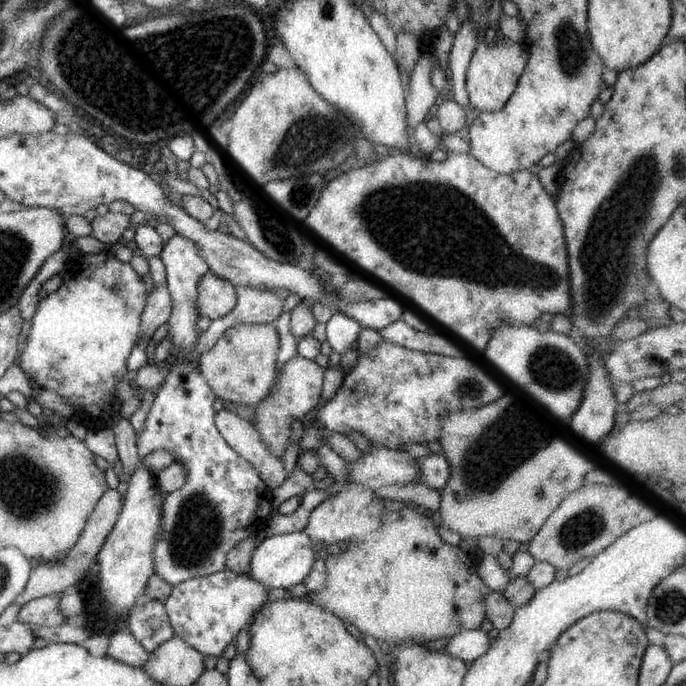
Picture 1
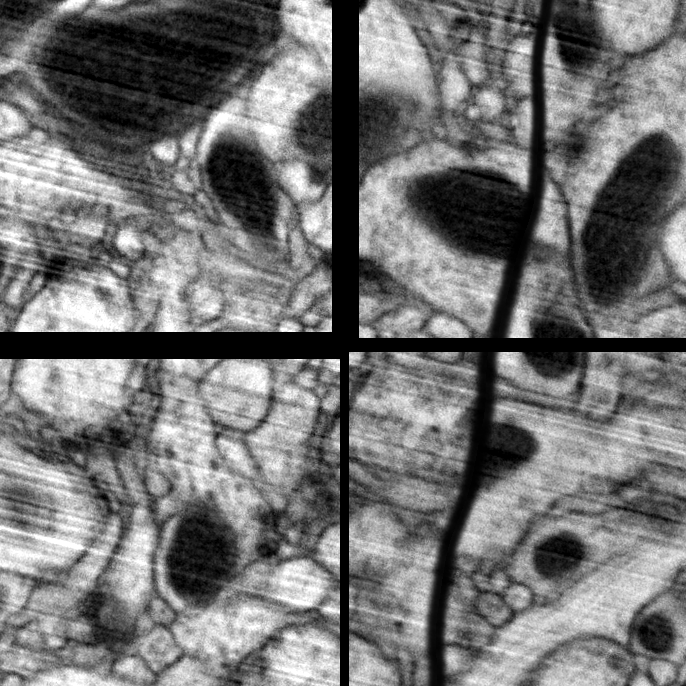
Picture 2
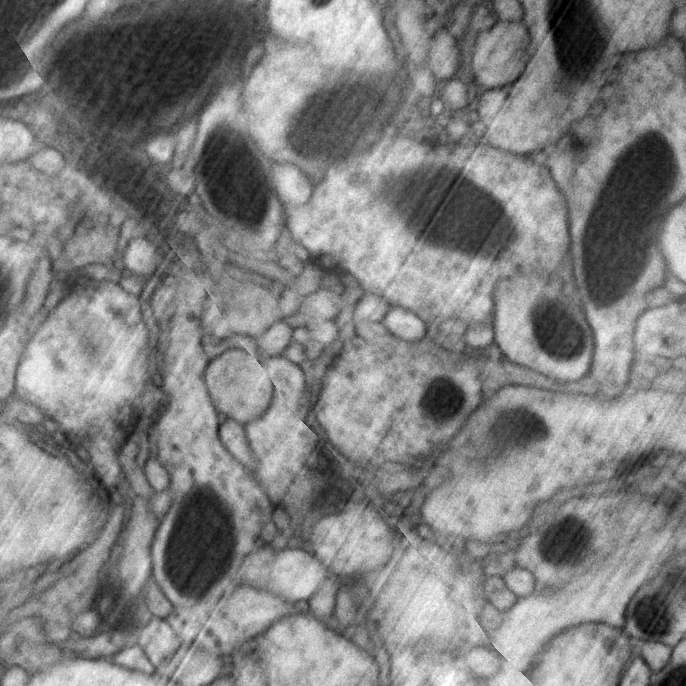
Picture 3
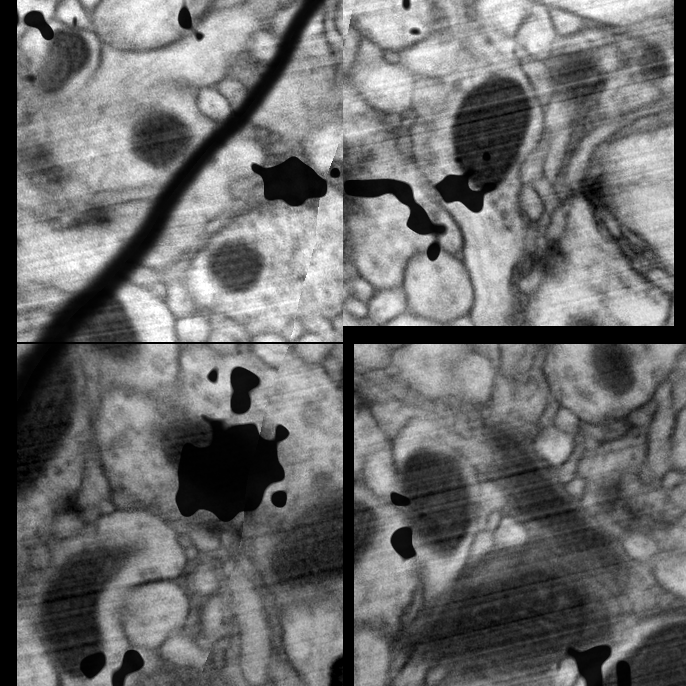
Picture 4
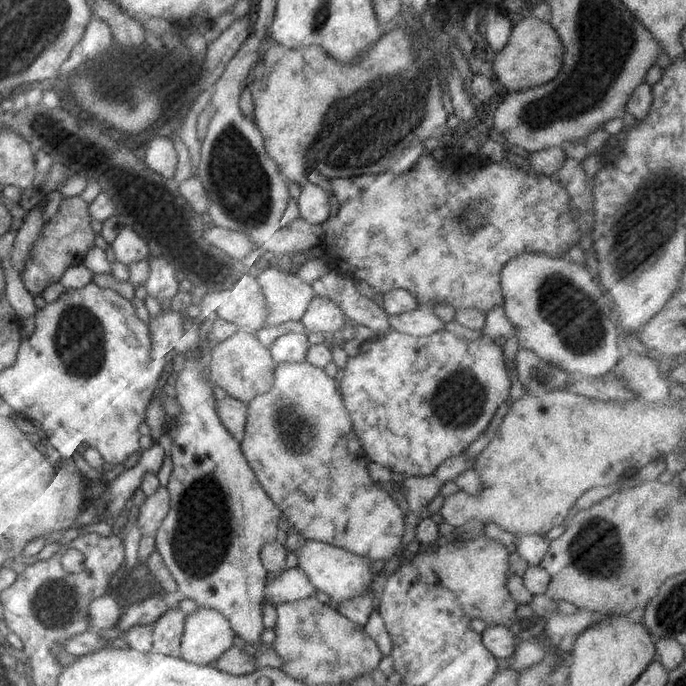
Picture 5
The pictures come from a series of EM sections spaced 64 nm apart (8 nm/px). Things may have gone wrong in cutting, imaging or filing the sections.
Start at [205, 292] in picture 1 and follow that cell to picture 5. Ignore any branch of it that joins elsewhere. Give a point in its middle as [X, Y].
[238, 298]

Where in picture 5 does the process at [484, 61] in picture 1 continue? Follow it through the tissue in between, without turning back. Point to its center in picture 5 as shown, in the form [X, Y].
[533, 54]

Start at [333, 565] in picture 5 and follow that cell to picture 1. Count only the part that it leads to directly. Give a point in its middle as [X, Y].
[283, 560]

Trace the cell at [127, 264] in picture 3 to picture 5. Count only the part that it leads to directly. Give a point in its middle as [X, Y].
[128, 247]

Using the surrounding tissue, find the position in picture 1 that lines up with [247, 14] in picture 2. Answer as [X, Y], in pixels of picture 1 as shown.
[239, 30]

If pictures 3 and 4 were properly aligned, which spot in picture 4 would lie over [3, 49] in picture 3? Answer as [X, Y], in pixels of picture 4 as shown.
[674, 662]

